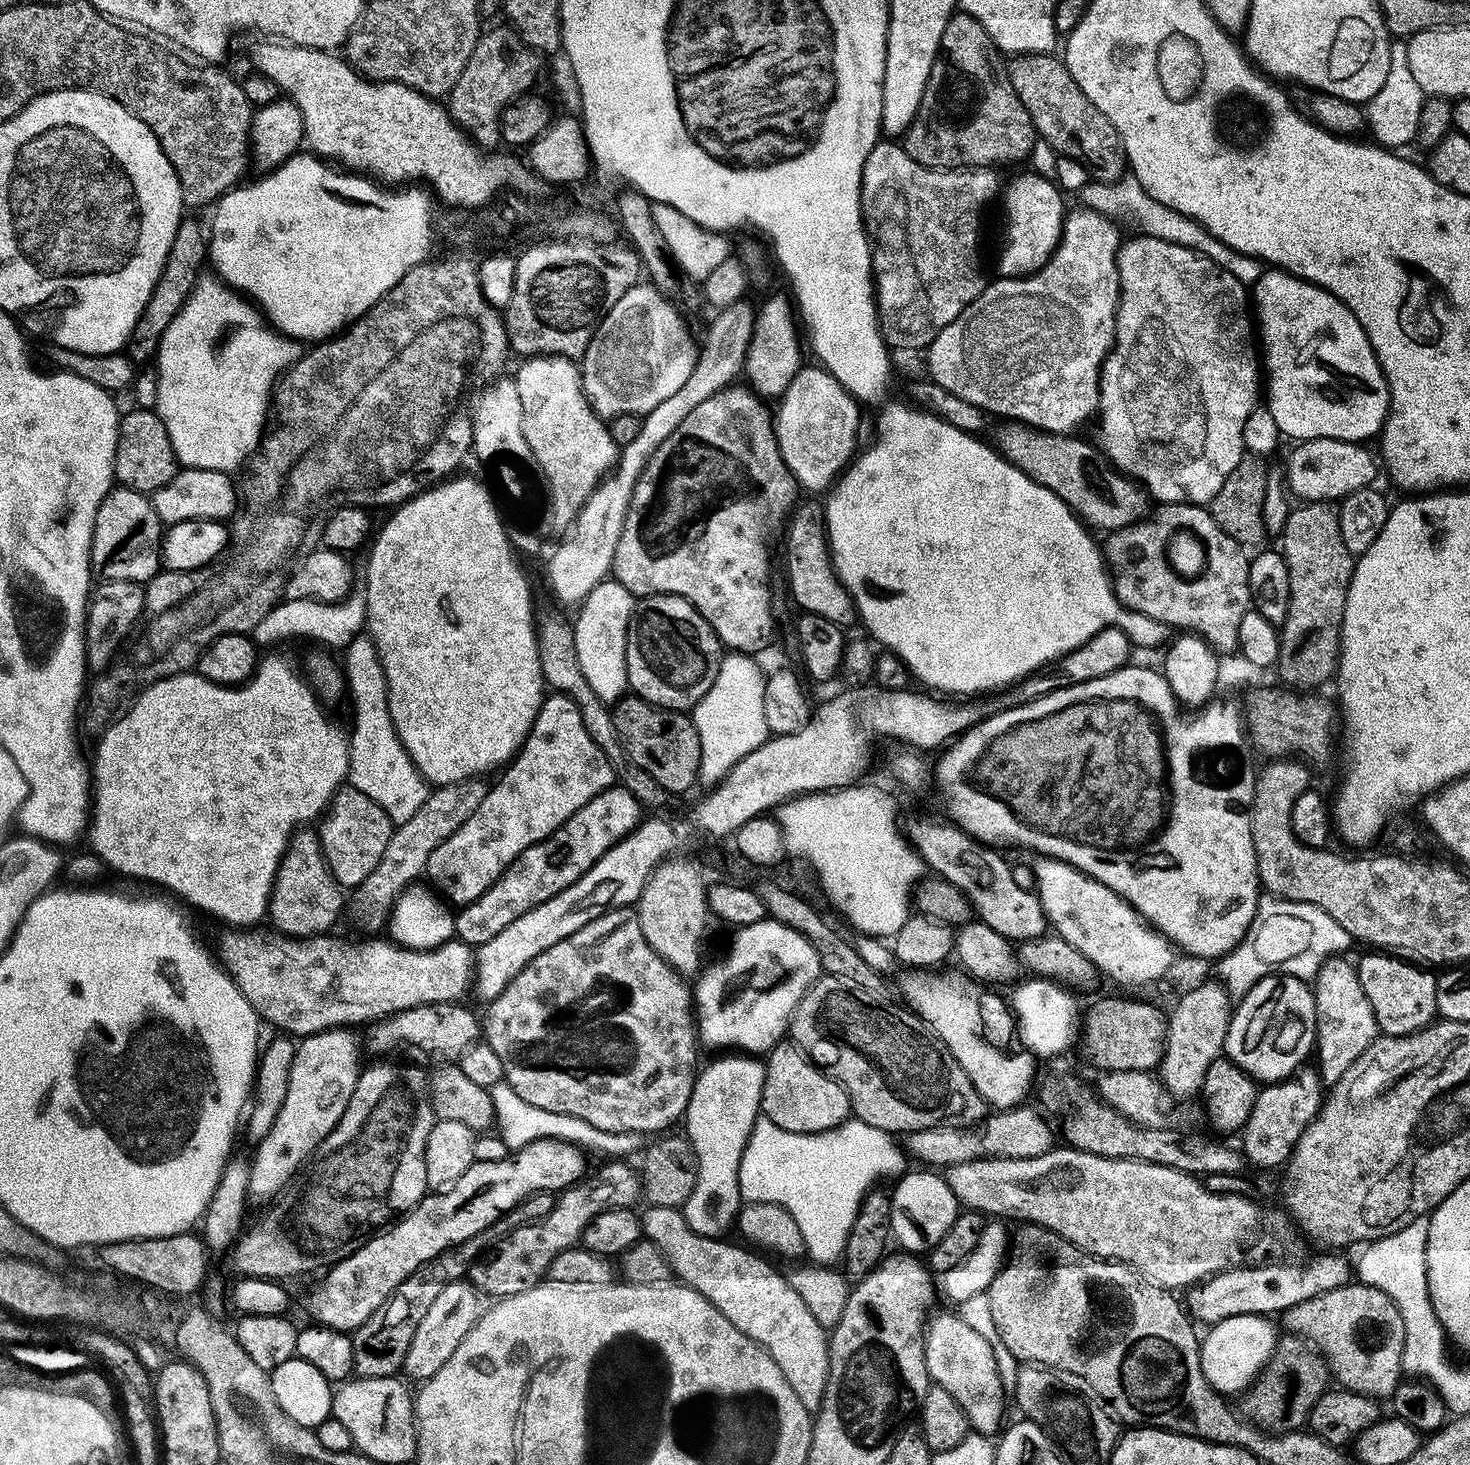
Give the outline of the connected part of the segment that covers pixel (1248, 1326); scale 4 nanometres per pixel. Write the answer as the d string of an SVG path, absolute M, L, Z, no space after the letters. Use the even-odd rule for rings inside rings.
M1231 1316L1207 1329L1208 1337L1203 1337L1200 1357L1202 1370L1212 1388L1221 1394L1240 1394L1252 1387L1276 1348L1278 1328L1276 1332L1272 1322L1266 1316Z

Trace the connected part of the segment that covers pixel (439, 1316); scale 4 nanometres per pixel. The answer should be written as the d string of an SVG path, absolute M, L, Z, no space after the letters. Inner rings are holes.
M467 1279L455 1280L450 1286L446 1286L446 1290L442 1290L442 1294L438 1294L437 1300L430 1306L430 1311L423 1316L422 1322L418 1322L418 1330L414 1330L410 1350L406 1350L403 1375L409 1381L423 1382L438 1374L438 1370L442 1370L442 1365L449 1360L450 1354L458 1350L458 1342L462 1342L466 1334L470 1334L470 1330L479 1322L485 1311L484 1293L468 1283Z

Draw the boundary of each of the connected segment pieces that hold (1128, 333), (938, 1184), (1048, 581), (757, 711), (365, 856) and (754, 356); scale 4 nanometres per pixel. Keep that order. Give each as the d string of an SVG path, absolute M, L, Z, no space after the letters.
M1136 234L1133 240L1125 239L1121 243L1116 255L1116 265L1120 275L1120 304L1116 308L1116 339L1100 369L1098 447L1116 471L1135 480L1153 501L1160 504L1211 505L1214 494L1222 490L1222 482L1230 478L1230 470L1234 470L1234 466L1238 466L1240 459L1246 455L1242 430L1246 426L1246 418L1250 418L1250 414L1258 407L1256 395L1259 392L1261 395L1262 392L1262 368L1258 363L1258 344L1254 339L1254 320L1250 315L1249 289L1238 282L1238 278L1234 278L1230 270L1222 270L1222 266L1210 262L1210 258L1186 246L1143 234Z
M932 1170L912 1172L899 1177L895 1181L896 1189L891 1189L892 1223L891 1235L901 1244L903 1251L908 1254L924 1254L950 1230L958 1215L958 1201L950 1190L943 1175Z
M888 404L881 410L880 417L876 420L876 441L864 453L861 451L847 465L843 475L832 484L826 496L828 504L826 500L823 509L832 568L852 595L852 601L856 603L859 623L864 625L869 637L877 645L884 644L880 646L894 653L906 665L915 683L917 680L918 683L925 684L920 686L936 694L947 694L952 698L972 698L968 696L1019 684L1024 677L1041 671L1067 652L1074 651L1090 638L1094 638L1098 630L1107 626L1126 626L1130 642L1137 649L1156 648L1169 639L1170 629L1167 624L1160 624L1154 618L1146 618L1146 614L1129 612L1127 608L1120 606L1116 591L1112 589L1112 577L1108 575L1108 565L1101 545L1098 540L1096 544L1092 537L1095 535L1088 525L1072 513L1070 506L1066 506L1066 502L1062 502L1058 494L1046 490L1046 486L1038 486L1038 482L1022 474L1022 470L1015 468L1005 456L1001 456L991 443L983 444L979 435L958 430L958 426L934 414L904 404Z
M732 652L725 655L720 662L720 669L714 678L714 690L710 690L712 696L712 712L728 712L728 764L733 768L739 760L746 758L746 754L750 754L750 750L758 750L758 746L762 746L764 741L769 739L770 733L766 726L765 711L762 710L762 702L764 701L764 681L766 672L763 672L758 665L755 664L751 655L743 652Z
M342 786L332 795L332 801L319 821L318 835L326 862L341 888L359 889L364 879L374 870L374 866L378 866L382 853L386 851L386 842L390 842L392 837L393 827L386 810L382 810L378 802L366 798L362 790Z
M787 295L785 296L772 296L764 305L759 305L753 324L753 336L750 338L744 358L742 372L744 376L748 375L747 387L761 398L782 397L794 374L798 374L805 363L804 356L800 353L802 336L801 333L800 336L796 333L798 320L794 315L794 304Z

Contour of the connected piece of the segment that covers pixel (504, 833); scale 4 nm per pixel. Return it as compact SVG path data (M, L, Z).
M561 692L545 695L524 744L500 774L496 785L493 783L486 798L482 798L478 810L474 810L474 814L470 814L470 818L466 818L466 822L462 822L462 826L458 826L458 830L454 830L454 834L450 834L450 838L446 838L446 842L442 842L442 846L438 846L438 850L434 850L428 859L427 879L449 905L463 906L482 898L482 894L494 886L496 879L526 849L554 835L568 819L578 814L578 810L582 810L582 806L586 806L586 802L614 784L611 762L606 754L602 754L602 750L598 750L590 734L586 734L578 706L574 706L574 702L570 702L570 698Z

